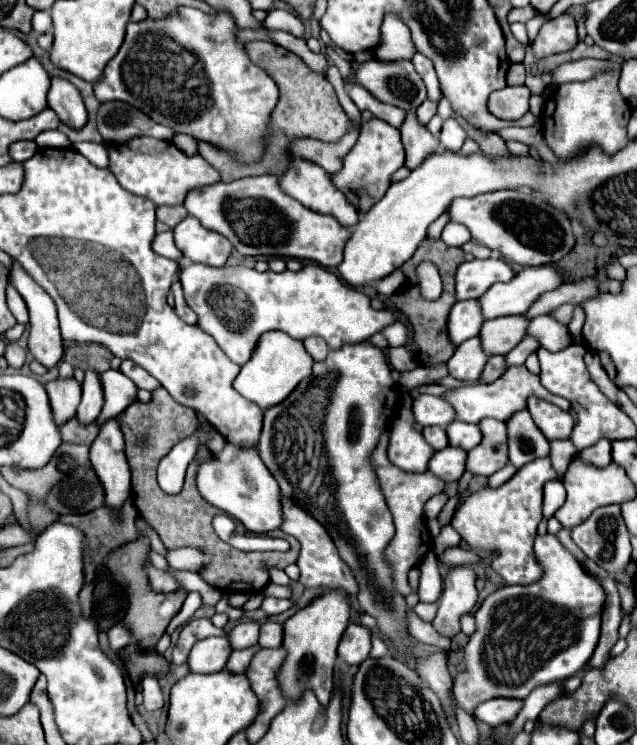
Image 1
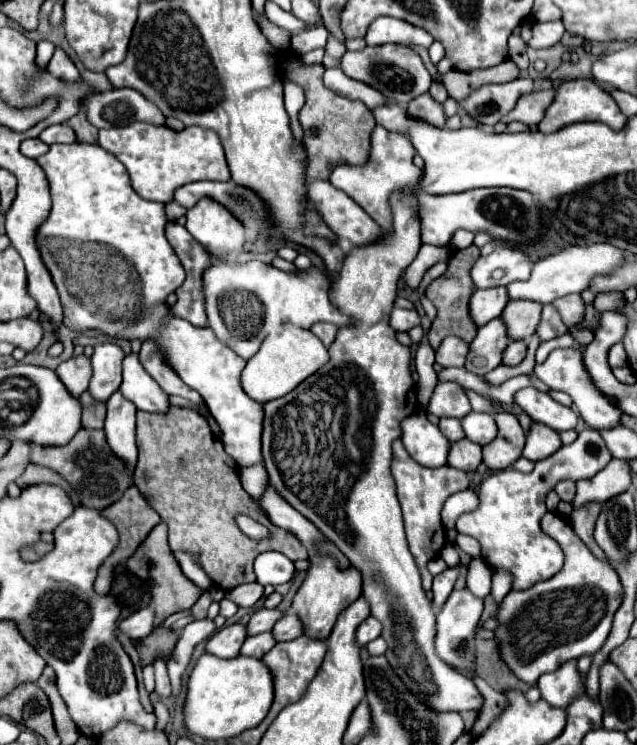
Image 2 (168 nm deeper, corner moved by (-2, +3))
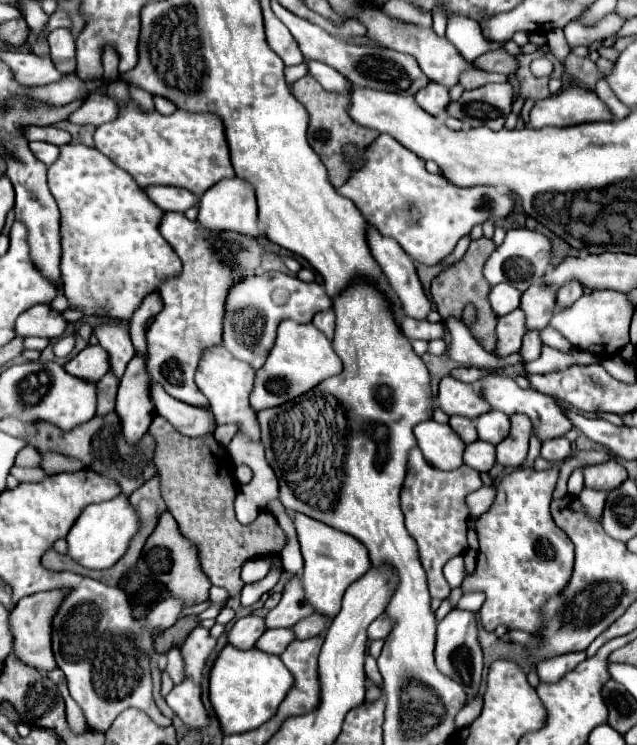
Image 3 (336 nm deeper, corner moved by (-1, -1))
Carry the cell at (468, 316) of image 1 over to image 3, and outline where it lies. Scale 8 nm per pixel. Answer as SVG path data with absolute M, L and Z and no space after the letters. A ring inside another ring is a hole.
M497 284L497 286L491 288L489 302L491 302L493 310L495 310L499 316L505 316L505 314L513 312L515 308L519 308L521 292L519 292L515 286L511 286L511 284Z

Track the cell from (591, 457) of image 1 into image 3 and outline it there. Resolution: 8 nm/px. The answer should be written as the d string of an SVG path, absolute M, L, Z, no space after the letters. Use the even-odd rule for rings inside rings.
M521 468L511 472L497 484L493 506L477 522L477 566L475 572L463 580L461 590L463 594L485 594L485 602L479 610L479 622L487 632L493 632L497 626L505 626L507 630L537 634L543 628L541 610L545 602L551 596L561 594L571 580L575 546L549 514L557 476L559 468L543 472Z

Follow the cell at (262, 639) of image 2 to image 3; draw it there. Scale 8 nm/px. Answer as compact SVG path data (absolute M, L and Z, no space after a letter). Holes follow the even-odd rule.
M275 628L275 630L267 630L257 640L255 648L267 650L269 654L281 654L281 650L285 650L293 640L295 640L295 634L291 628Z

